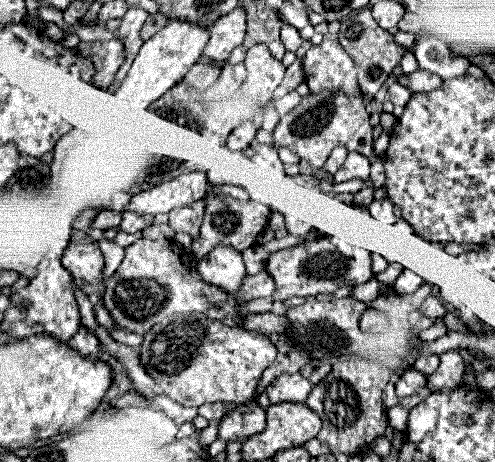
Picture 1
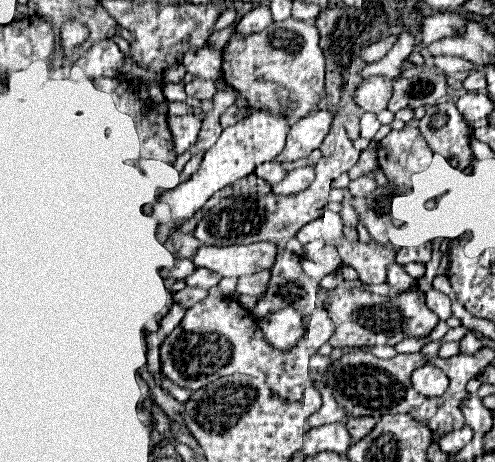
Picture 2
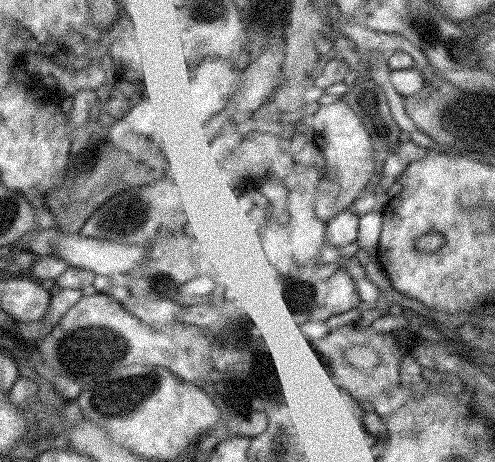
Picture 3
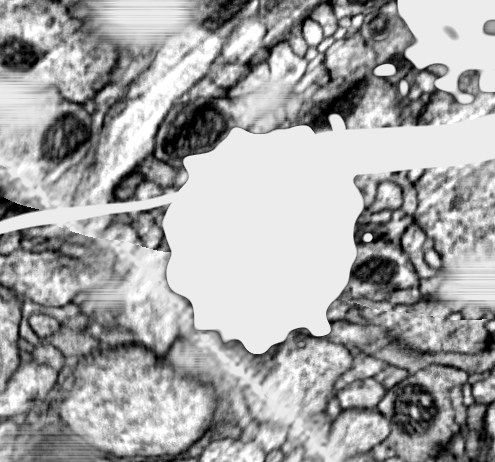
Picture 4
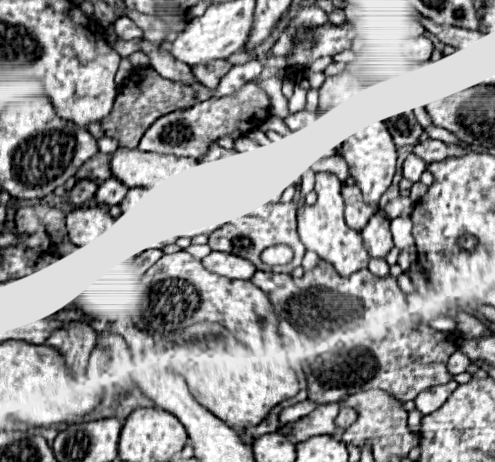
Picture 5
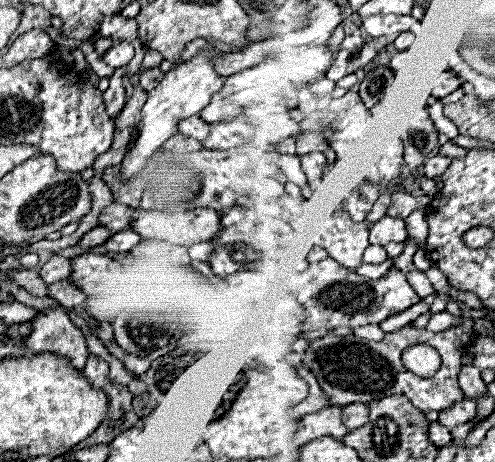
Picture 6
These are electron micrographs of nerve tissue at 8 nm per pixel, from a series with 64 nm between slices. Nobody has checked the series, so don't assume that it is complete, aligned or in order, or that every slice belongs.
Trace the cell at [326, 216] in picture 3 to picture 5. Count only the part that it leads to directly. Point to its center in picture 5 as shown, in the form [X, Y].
[356, 213]

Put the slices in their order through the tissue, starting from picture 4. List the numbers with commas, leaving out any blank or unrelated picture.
4, 1, 2, 6, 3, 5

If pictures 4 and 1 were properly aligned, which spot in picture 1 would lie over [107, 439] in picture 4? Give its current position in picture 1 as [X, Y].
[9, 432]

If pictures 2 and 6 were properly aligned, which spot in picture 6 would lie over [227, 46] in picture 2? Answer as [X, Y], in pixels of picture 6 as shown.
[142, 10]

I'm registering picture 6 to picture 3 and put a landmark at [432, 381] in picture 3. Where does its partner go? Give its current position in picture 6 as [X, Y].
[491, 382]

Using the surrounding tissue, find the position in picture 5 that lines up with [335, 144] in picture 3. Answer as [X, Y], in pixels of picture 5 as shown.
[354, 148]

